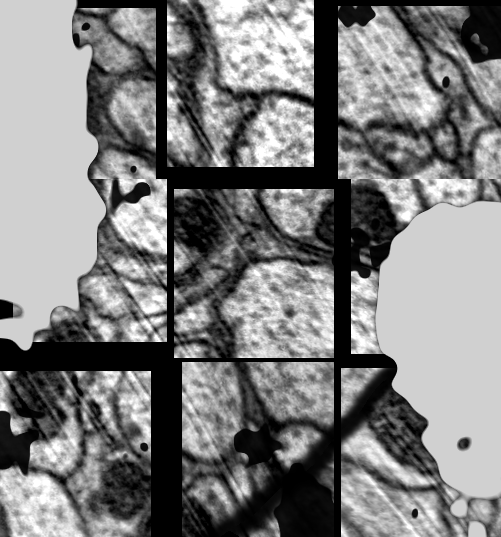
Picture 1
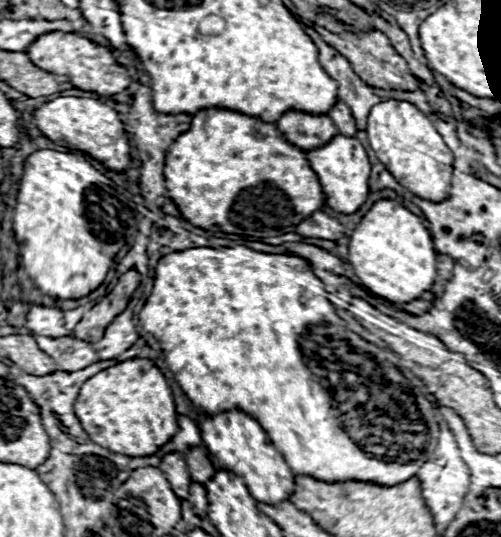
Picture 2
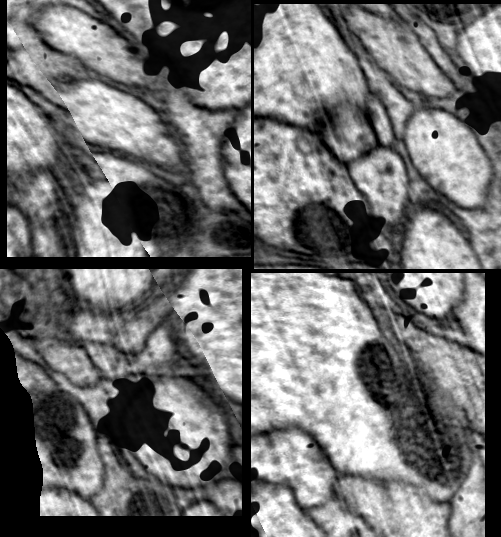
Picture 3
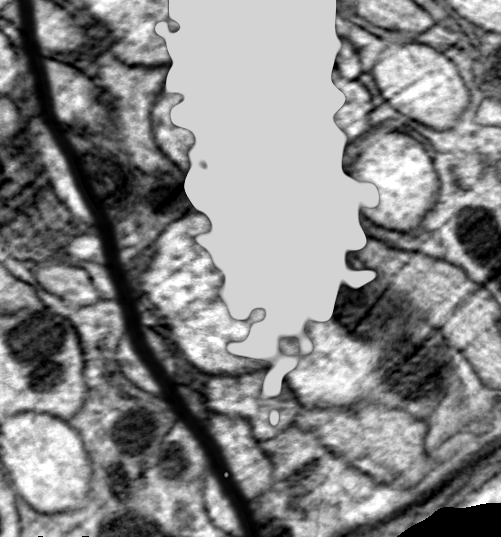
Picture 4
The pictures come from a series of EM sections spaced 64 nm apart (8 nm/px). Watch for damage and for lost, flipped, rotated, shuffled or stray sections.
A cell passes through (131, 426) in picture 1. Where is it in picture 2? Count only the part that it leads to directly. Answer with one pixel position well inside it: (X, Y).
(127, 408)

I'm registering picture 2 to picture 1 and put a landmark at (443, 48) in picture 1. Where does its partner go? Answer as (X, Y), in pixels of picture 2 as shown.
(331, 40)

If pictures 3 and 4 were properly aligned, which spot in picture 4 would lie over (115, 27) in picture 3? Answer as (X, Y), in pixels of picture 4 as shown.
(57, 0)

